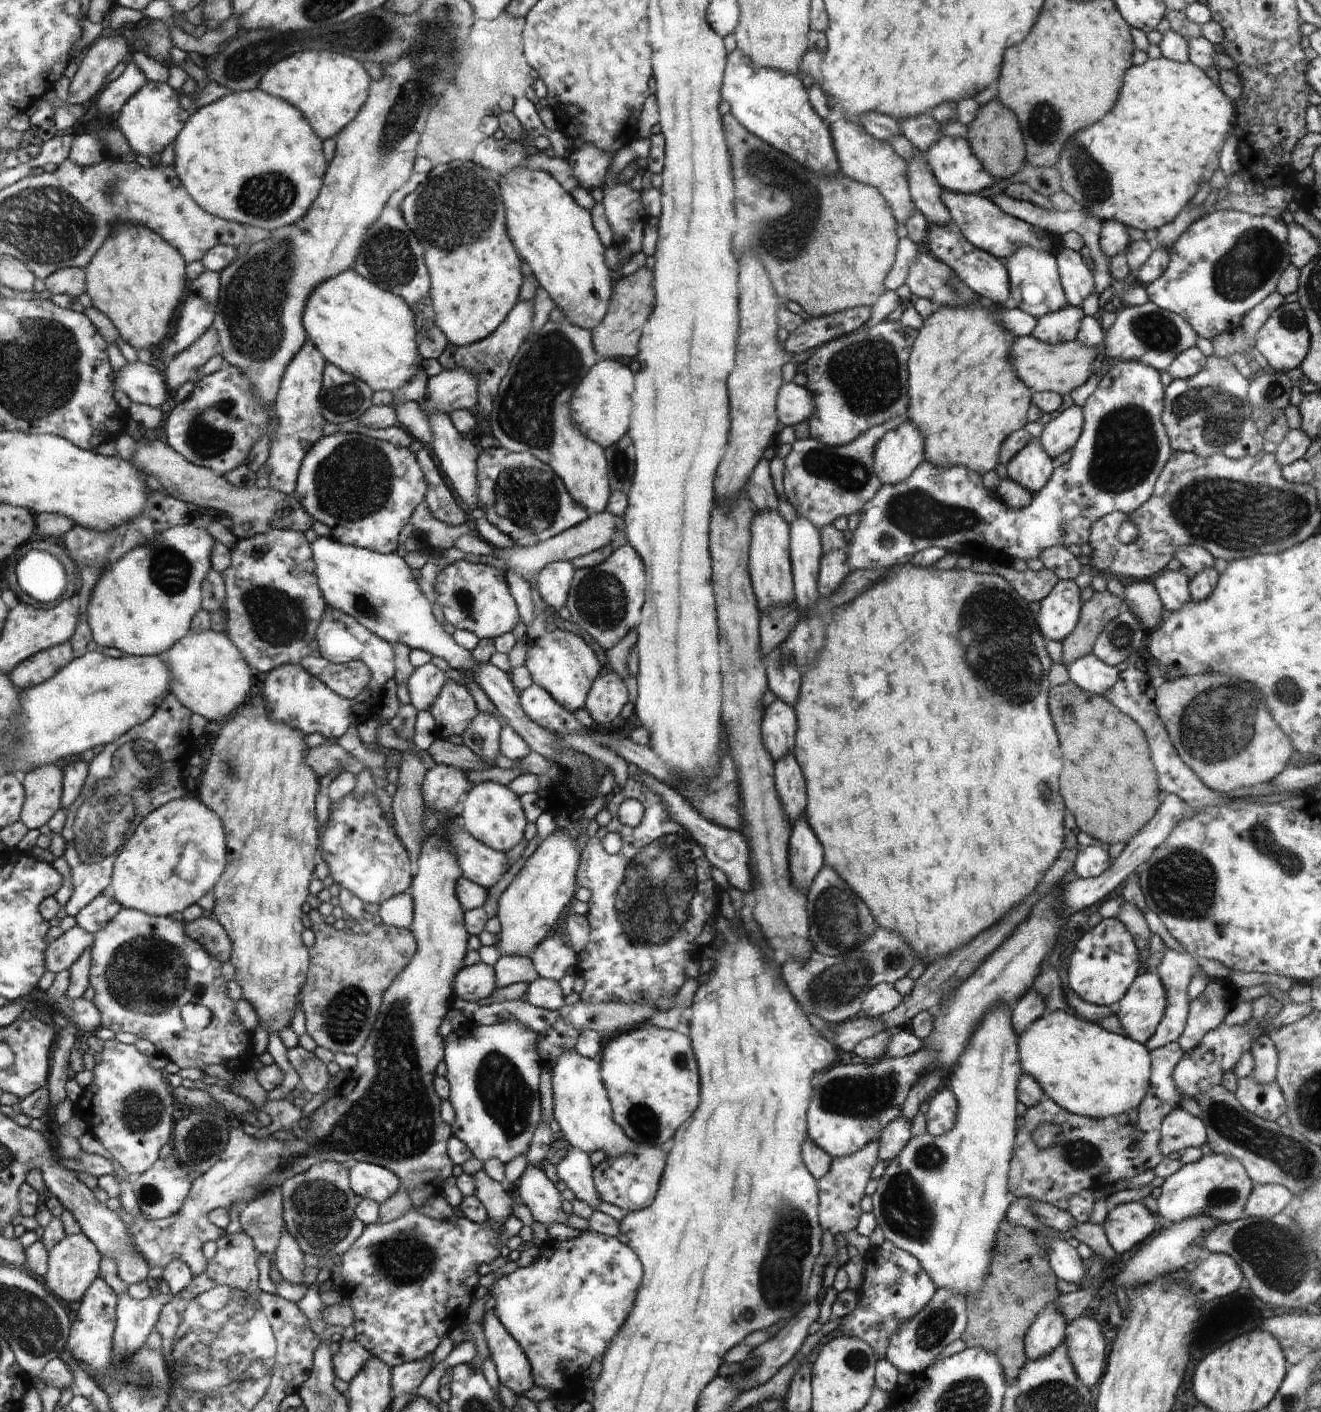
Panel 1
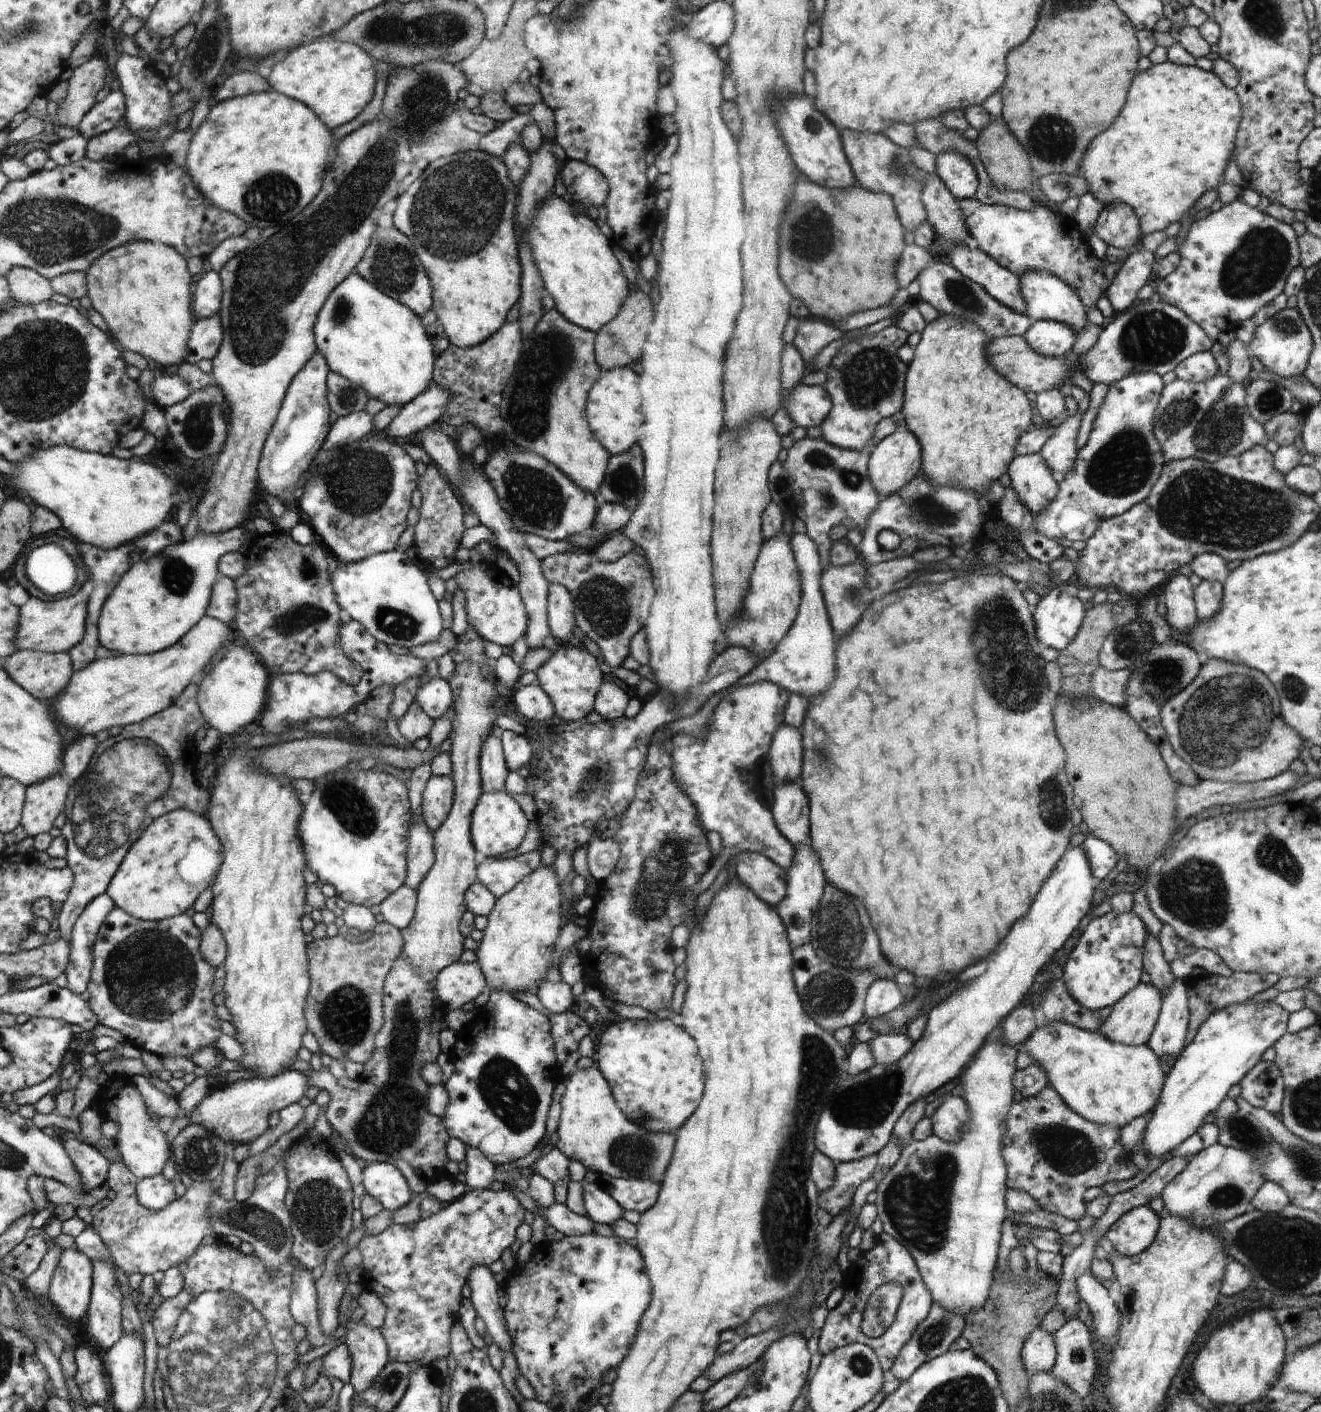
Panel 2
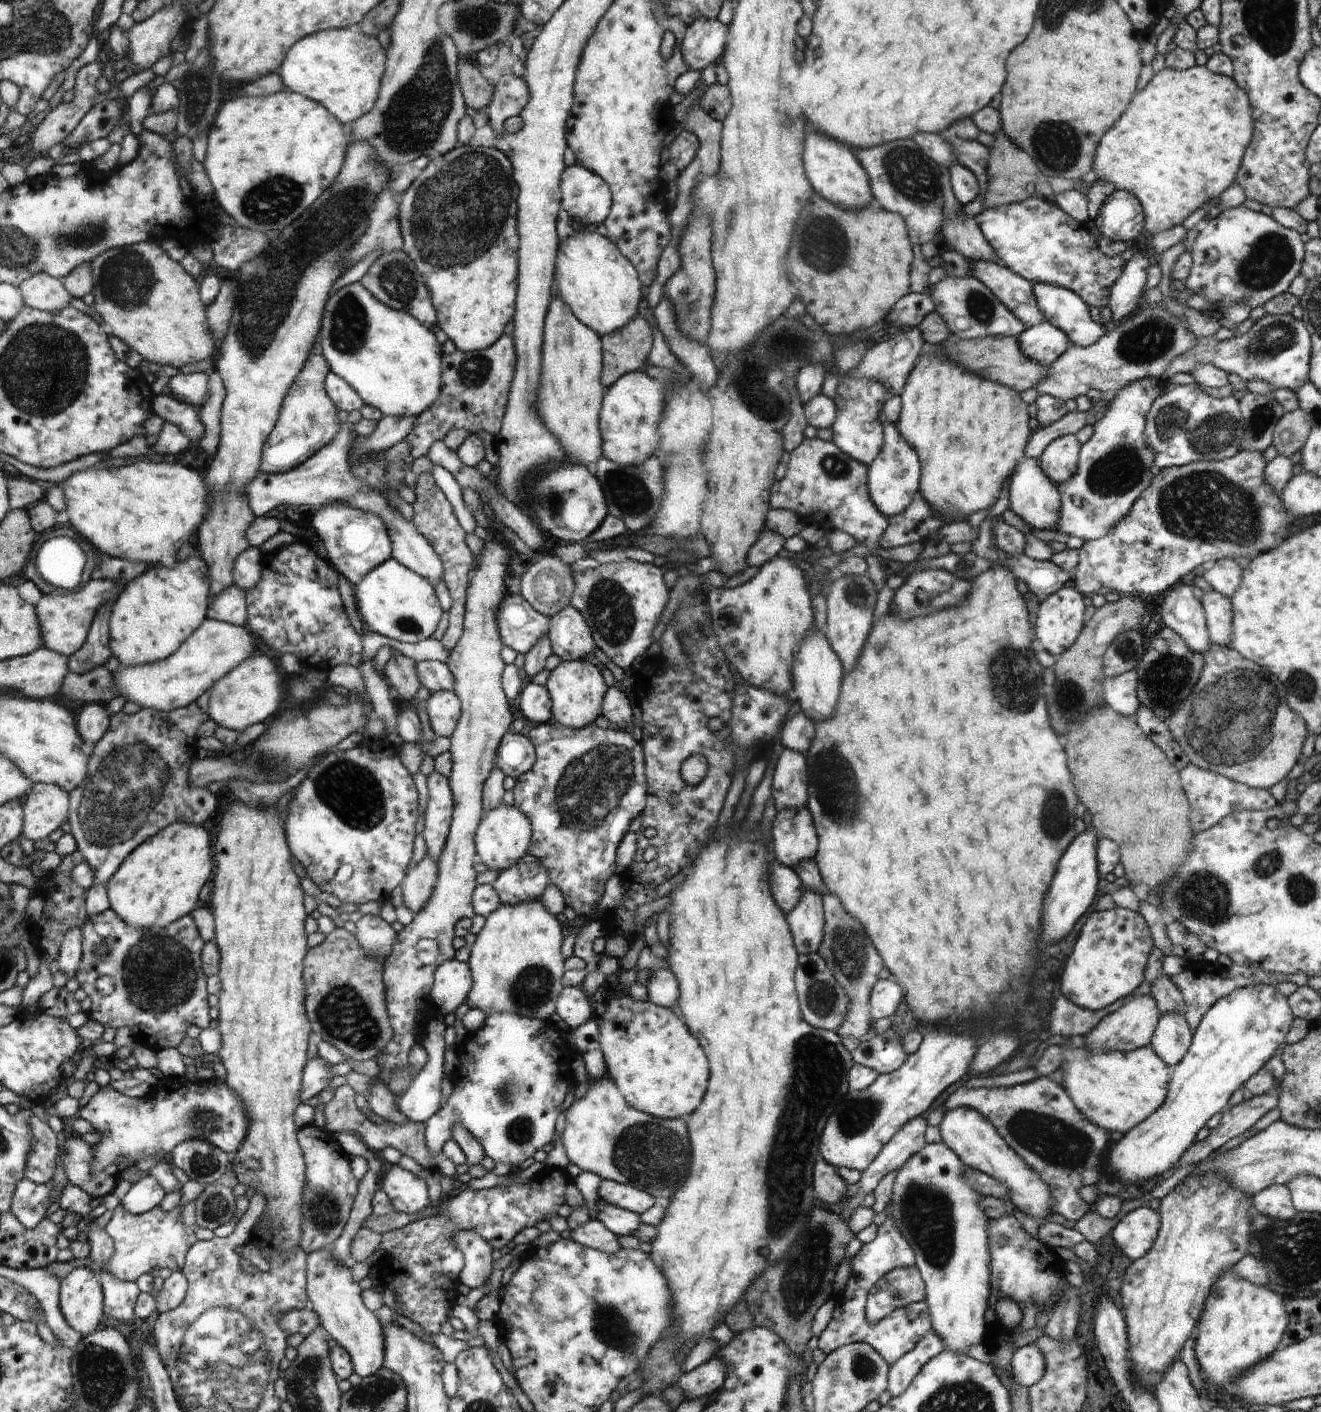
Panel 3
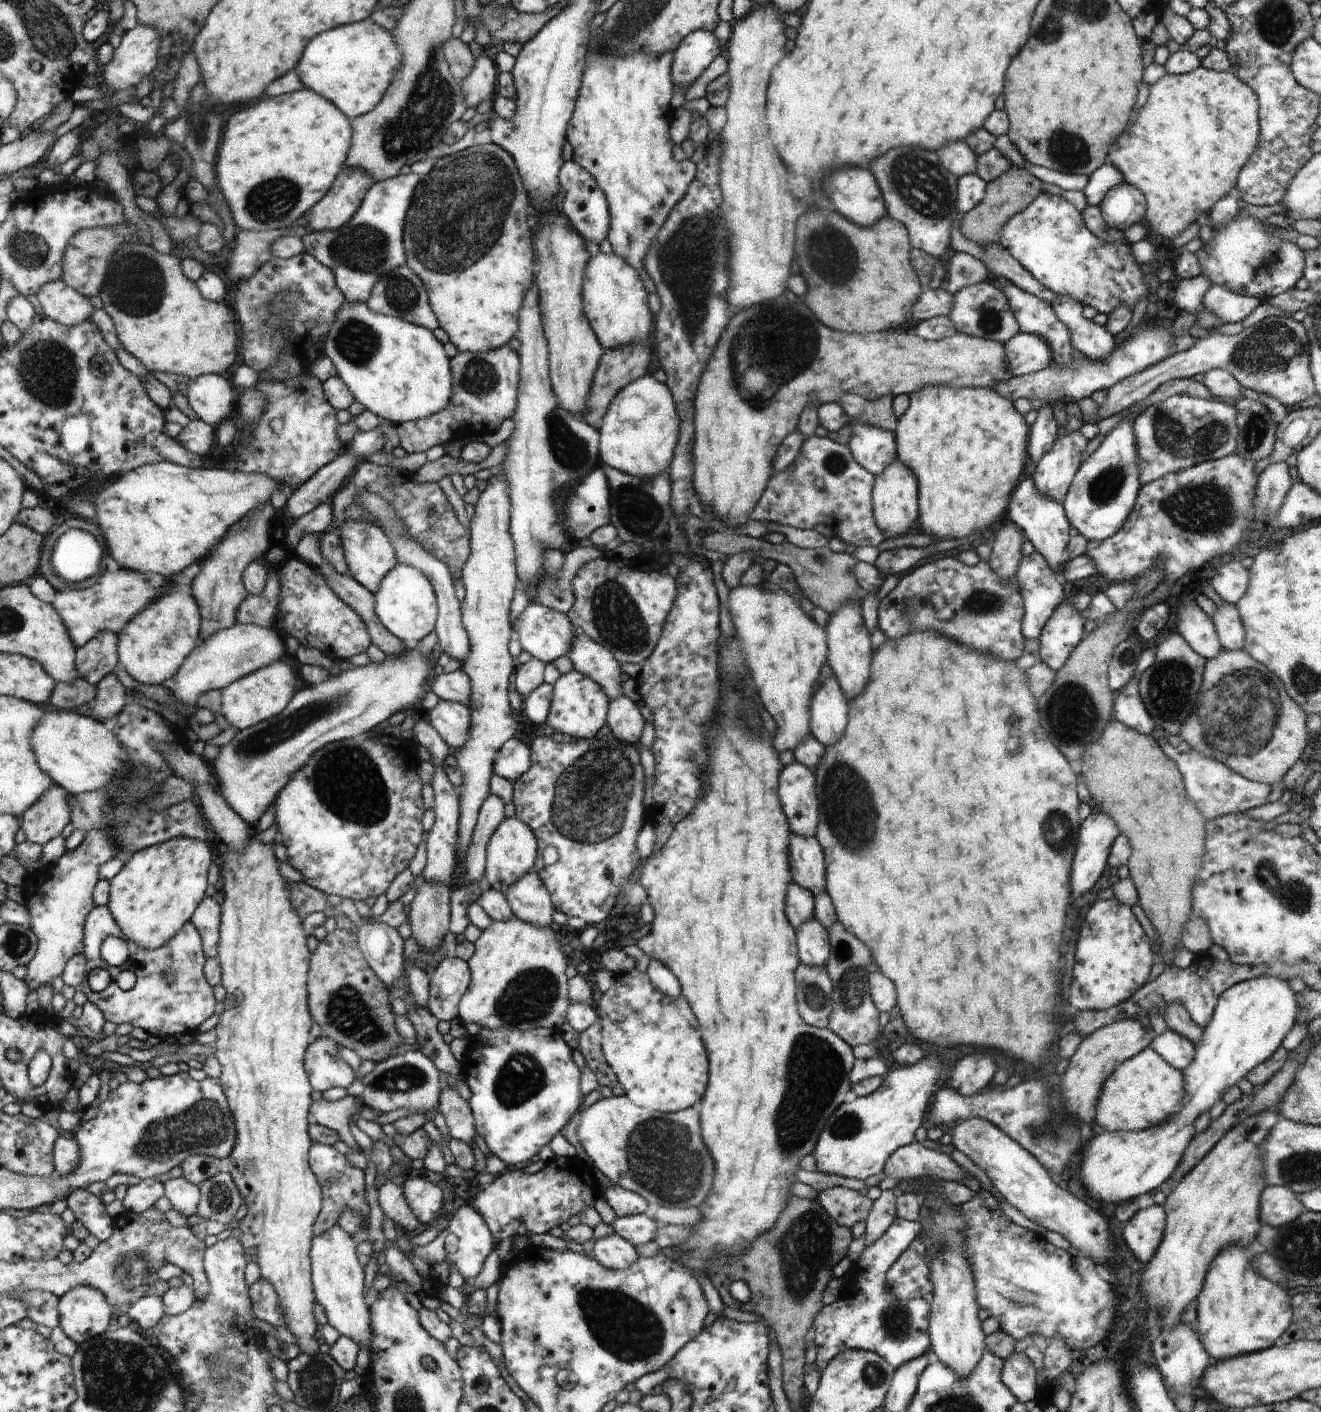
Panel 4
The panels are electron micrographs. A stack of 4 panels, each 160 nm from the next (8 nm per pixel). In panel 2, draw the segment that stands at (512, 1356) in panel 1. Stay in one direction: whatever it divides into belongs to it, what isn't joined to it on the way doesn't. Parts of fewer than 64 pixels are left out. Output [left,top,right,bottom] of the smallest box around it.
[469,1265,511,1350]

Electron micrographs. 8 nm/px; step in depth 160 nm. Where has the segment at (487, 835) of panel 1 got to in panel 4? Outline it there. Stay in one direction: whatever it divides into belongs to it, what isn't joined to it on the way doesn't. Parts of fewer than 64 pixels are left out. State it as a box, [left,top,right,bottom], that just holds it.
[485,817,538,894]

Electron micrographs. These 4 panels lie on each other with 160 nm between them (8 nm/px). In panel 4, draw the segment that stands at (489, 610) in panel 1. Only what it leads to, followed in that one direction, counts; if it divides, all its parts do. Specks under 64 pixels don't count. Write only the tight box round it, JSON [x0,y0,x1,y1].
[514,600,578,663]

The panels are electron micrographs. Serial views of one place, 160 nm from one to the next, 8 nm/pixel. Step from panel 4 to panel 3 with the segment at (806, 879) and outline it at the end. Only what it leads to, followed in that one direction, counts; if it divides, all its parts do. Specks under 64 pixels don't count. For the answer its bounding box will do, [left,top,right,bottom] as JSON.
[772,807,820,869]

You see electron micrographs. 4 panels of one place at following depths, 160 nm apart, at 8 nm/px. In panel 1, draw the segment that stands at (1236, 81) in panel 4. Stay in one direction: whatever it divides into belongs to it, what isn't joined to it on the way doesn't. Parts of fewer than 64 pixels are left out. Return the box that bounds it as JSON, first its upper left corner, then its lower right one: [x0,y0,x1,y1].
[1057,57,1236,231]

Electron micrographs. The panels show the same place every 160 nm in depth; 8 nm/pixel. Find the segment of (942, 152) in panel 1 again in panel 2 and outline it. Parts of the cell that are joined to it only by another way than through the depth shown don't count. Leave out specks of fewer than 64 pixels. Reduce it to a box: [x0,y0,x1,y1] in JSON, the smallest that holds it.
[935,151,979,199]

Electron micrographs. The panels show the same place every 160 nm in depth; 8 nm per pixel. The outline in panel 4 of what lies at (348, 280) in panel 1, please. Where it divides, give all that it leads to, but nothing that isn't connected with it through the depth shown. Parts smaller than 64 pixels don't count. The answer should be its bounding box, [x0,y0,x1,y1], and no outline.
[322,303,452,425]

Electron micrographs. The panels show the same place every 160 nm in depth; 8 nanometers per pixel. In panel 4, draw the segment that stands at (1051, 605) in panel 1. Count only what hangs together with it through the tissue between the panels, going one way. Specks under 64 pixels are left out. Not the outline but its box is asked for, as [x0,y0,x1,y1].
[1038,596,1084,672]

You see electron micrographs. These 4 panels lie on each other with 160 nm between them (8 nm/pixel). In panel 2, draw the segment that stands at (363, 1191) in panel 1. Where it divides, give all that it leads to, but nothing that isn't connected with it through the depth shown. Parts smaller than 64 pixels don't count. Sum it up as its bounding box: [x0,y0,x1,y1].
[362,1160,414,1212]

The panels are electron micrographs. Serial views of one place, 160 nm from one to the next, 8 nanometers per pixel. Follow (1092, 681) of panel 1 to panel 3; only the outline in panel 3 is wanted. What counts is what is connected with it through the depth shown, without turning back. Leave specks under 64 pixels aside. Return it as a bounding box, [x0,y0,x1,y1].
[1101,670,1141,718]

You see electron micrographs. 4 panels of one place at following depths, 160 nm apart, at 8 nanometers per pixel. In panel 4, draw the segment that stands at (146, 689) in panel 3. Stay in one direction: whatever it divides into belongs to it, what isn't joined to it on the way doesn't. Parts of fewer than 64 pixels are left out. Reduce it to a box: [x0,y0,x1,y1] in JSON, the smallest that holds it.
[165,622,282,706]

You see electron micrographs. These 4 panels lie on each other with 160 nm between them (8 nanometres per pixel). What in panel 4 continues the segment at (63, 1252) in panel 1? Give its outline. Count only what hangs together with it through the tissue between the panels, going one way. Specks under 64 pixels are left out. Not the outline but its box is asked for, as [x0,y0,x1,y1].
[61,1285,116,1345]

